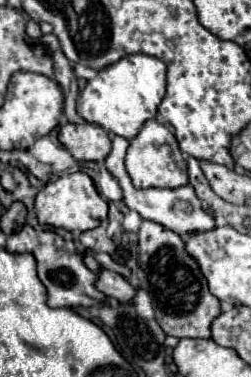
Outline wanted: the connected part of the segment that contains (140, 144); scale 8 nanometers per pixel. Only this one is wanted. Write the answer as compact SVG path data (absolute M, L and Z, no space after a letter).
M147 121L139 135L129 141L127 155L125 155L125 169L137 189L147 187L163 187L163 189L177 189L187 185L187 161L181 155L179 143L173 131L157 121Z

